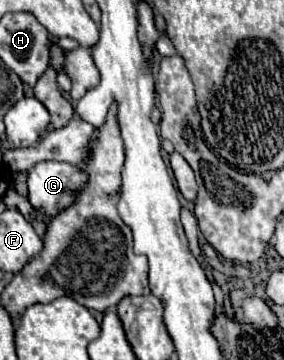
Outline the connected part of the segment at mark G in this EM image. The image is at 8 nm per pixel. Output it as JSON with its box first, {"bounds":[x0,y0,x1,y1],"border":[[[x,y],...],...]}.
{"bounds":[28,161,88,217],"border":[[[58,161],[38,163],[28,171],[28,199],[42,217],[52,217],[62,209],[70,207],[74,203],[74,193],[78,193],[86,183],[88,183],[88,175],[80,171],[76,165],[58,163]]]}

